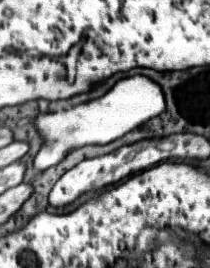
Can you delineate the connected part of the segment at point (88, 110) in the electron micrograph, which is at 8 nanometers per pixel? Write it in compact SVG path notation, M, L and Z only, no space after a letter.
M132 75L118 79L114 87L108 89L102 97L72 105L56 113L40 113L36 117L36 131L42 137L42 147L34 157L34 171L46 171L50 165L58 165L70 151L78 147L108 145L164 111L166 101L162 87L146 75Z

